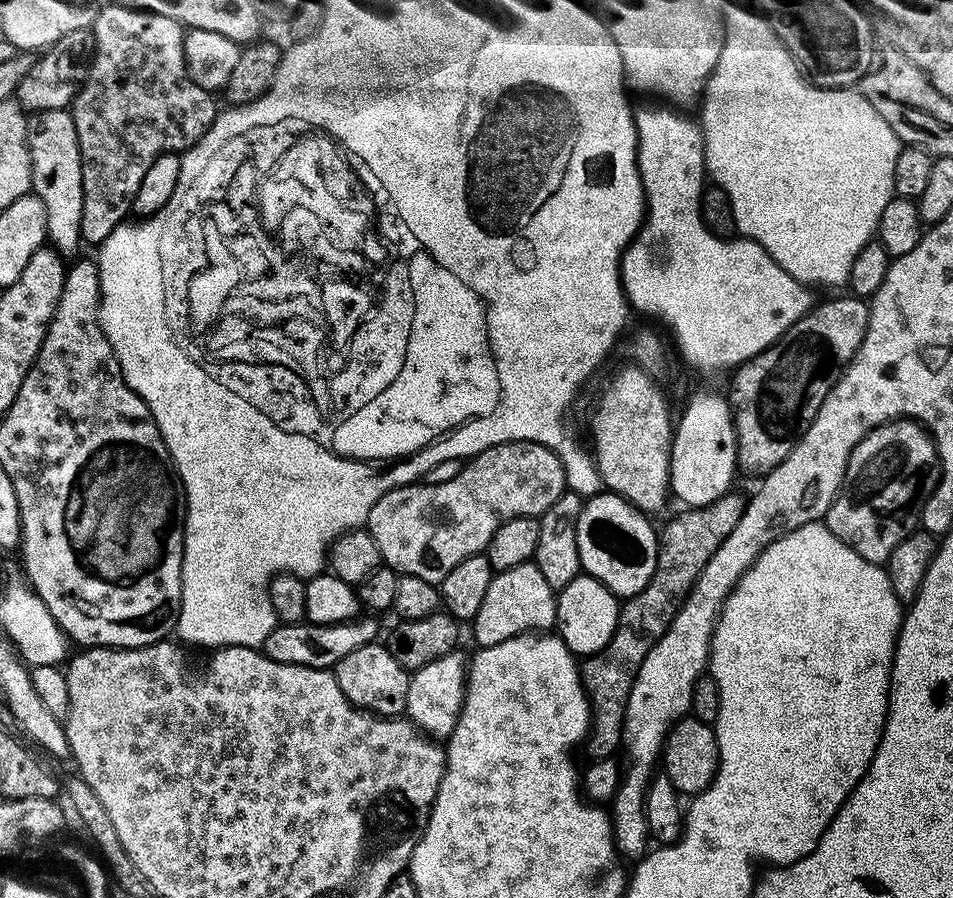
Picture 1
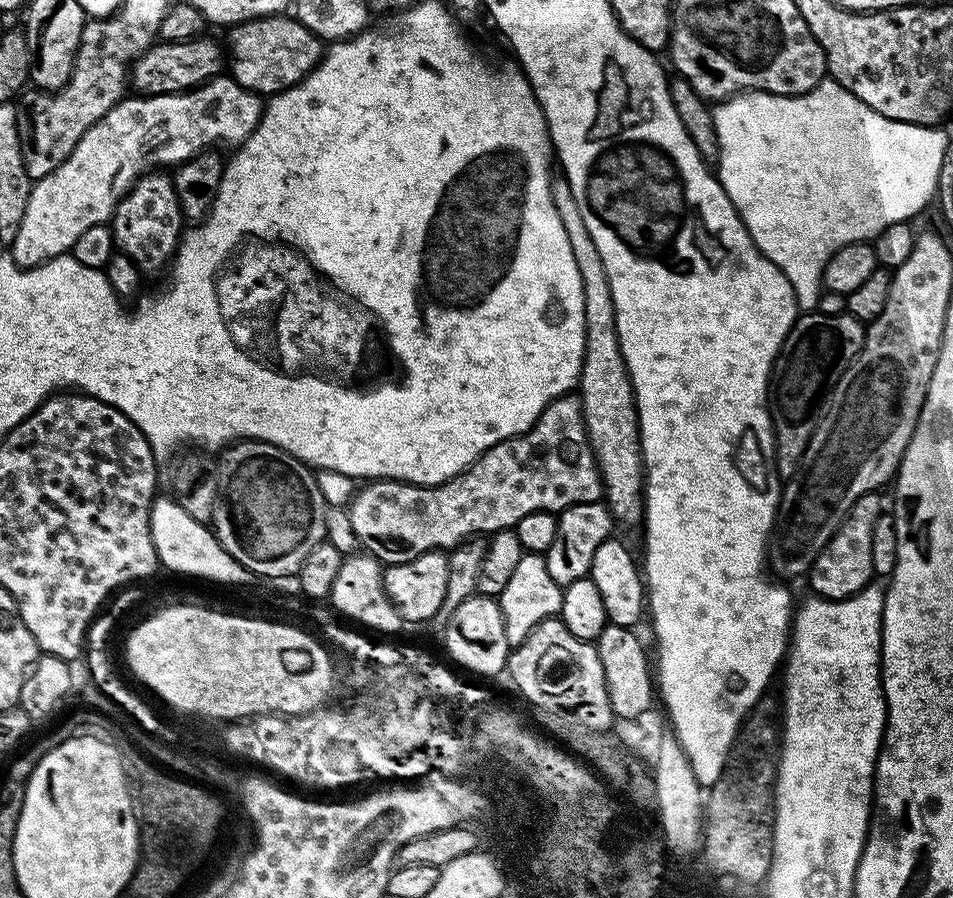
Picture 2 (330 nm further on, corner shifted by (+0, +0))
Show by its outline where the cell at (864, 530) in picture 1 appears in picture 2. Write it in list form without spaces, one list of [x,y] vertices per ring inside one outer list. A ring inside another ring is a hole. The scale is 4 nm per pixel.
[[[879,491],[867,492],[854,502],[854,506],[836,527],[836,533],[826,542],[826,546],[813,562],[806,580],[812,583],[817,597],[825,600],[845,600],[854,593],[861,592],[867,584],[873,583],[872,547],[874,546],[874,526],[882,519]]]

